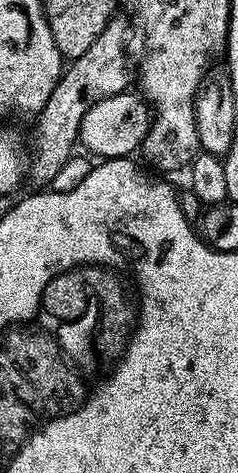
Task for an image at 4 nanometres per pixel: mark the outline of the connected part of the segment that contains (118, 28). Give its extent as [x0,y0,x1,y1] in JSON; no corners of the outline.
[29,18,133,185]

